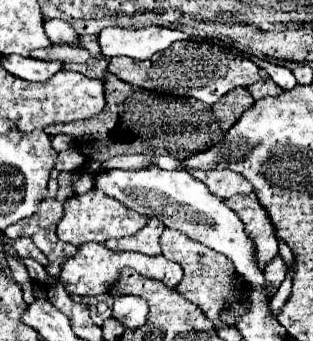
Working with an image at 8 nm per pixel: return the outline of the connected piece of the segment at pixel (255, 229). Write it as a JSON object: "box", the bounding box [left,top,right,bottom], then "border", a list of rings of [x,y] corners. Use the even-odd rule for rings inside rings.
{"box":[225,193,279,269],"border":[[[253,193],[235,195],[235,197],[227,199],[225,205],[229,209],[233,209],[239,215],[239,219],[243,221],[245,233],[253,239],[253,245],[255,245],[257,267],[265,269],[265,265],[279,255],[275,229],[273,229],[273,223],[269,221],[267,211],[259,205],[259,201]]]}

